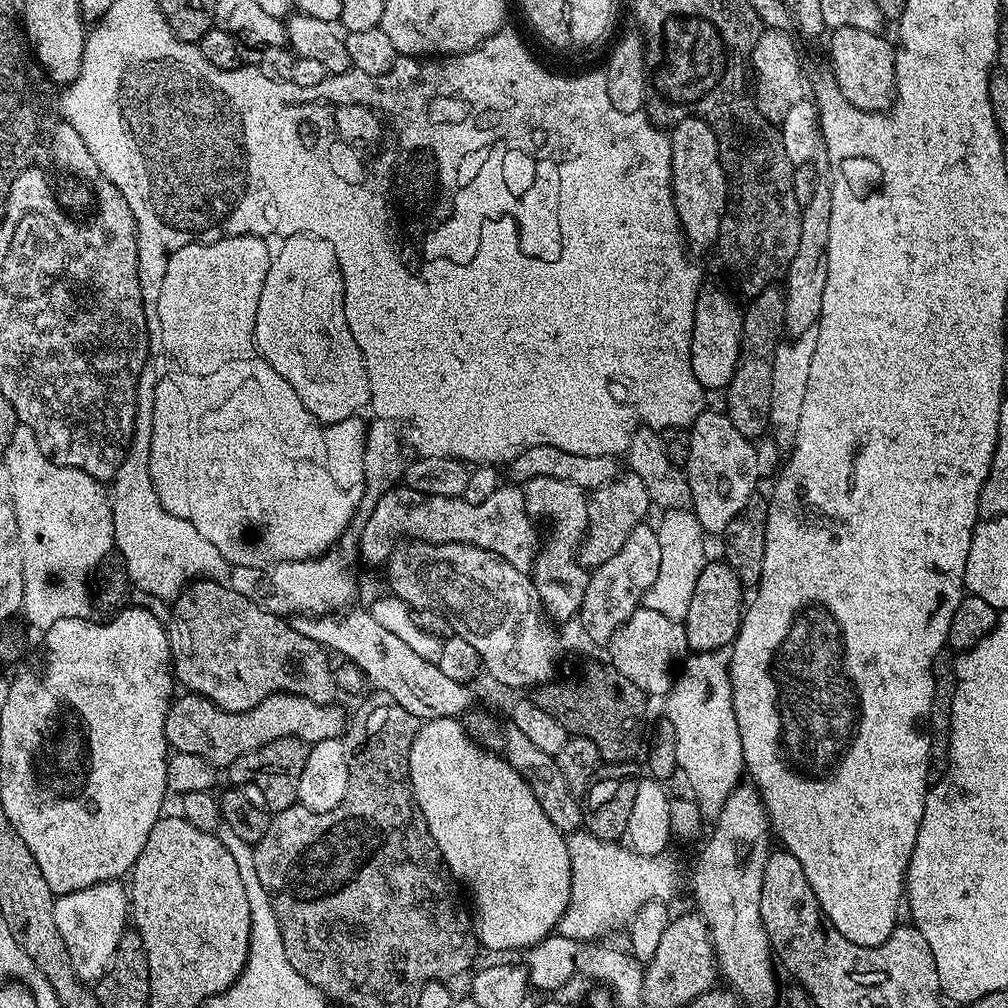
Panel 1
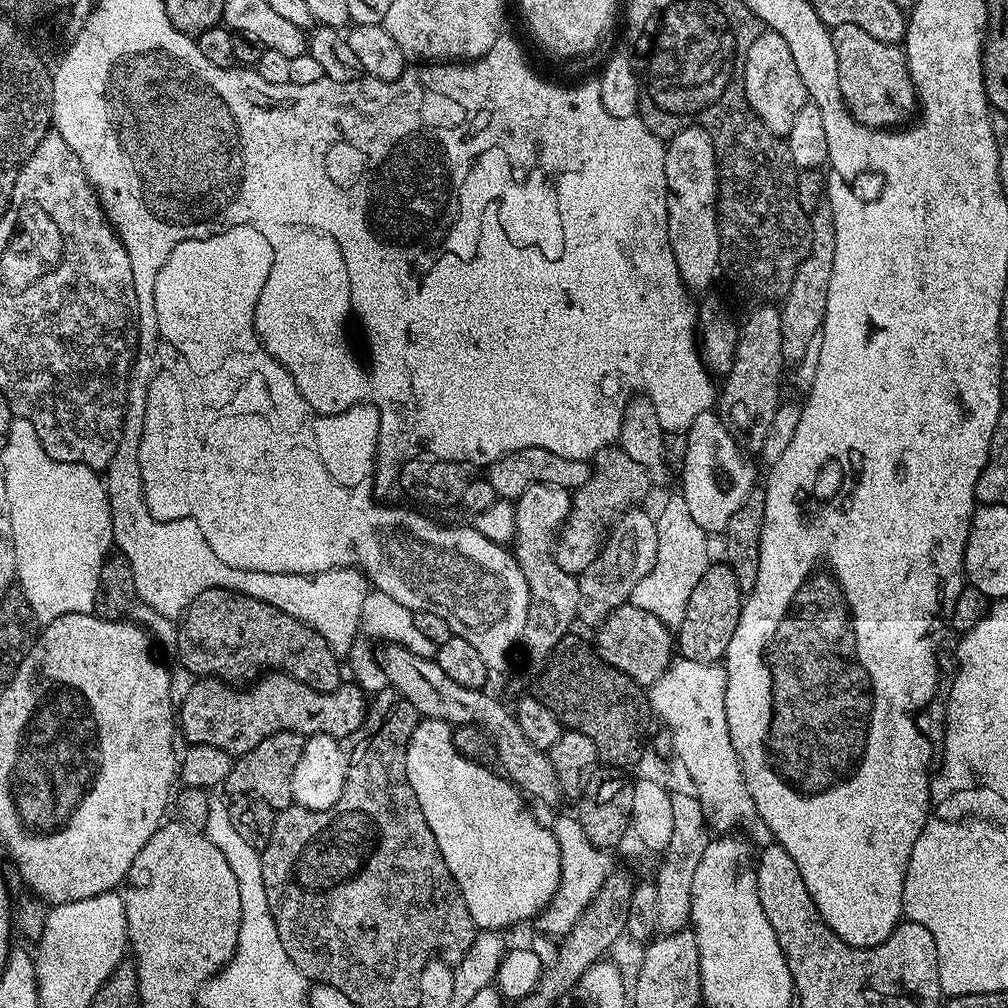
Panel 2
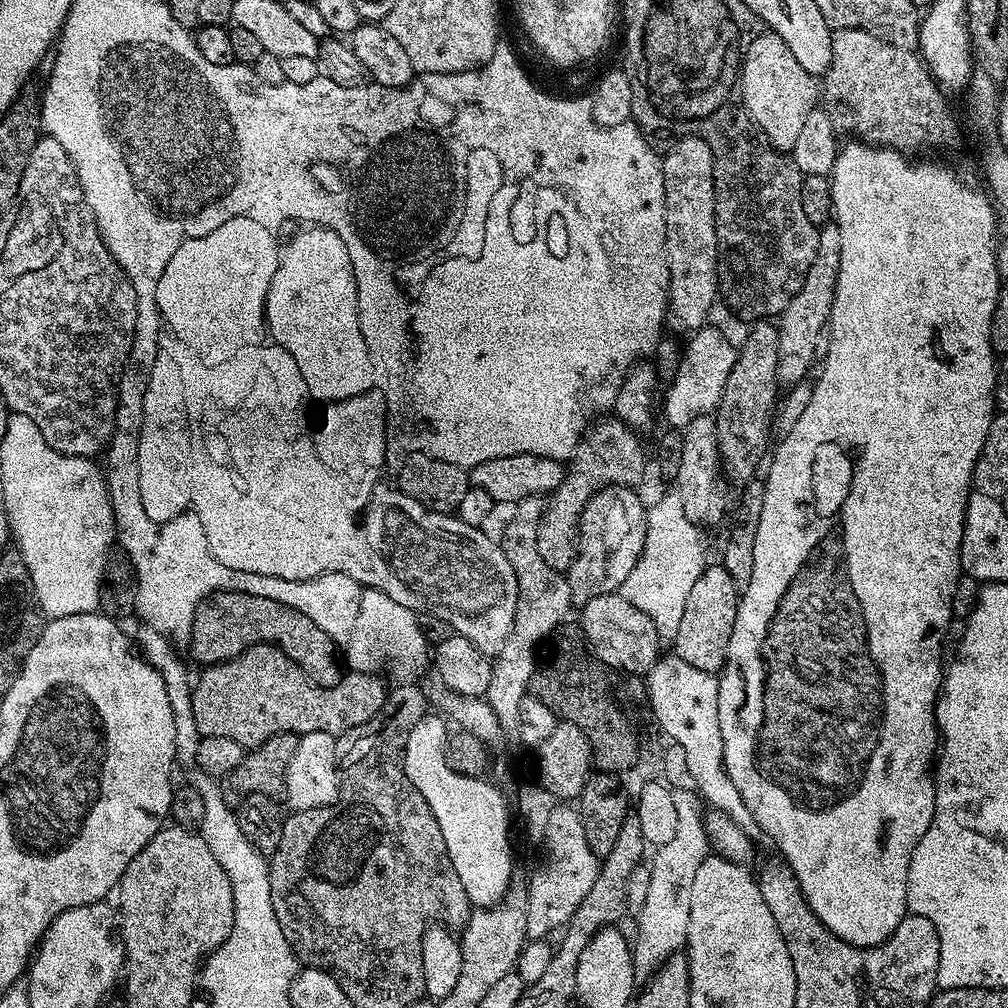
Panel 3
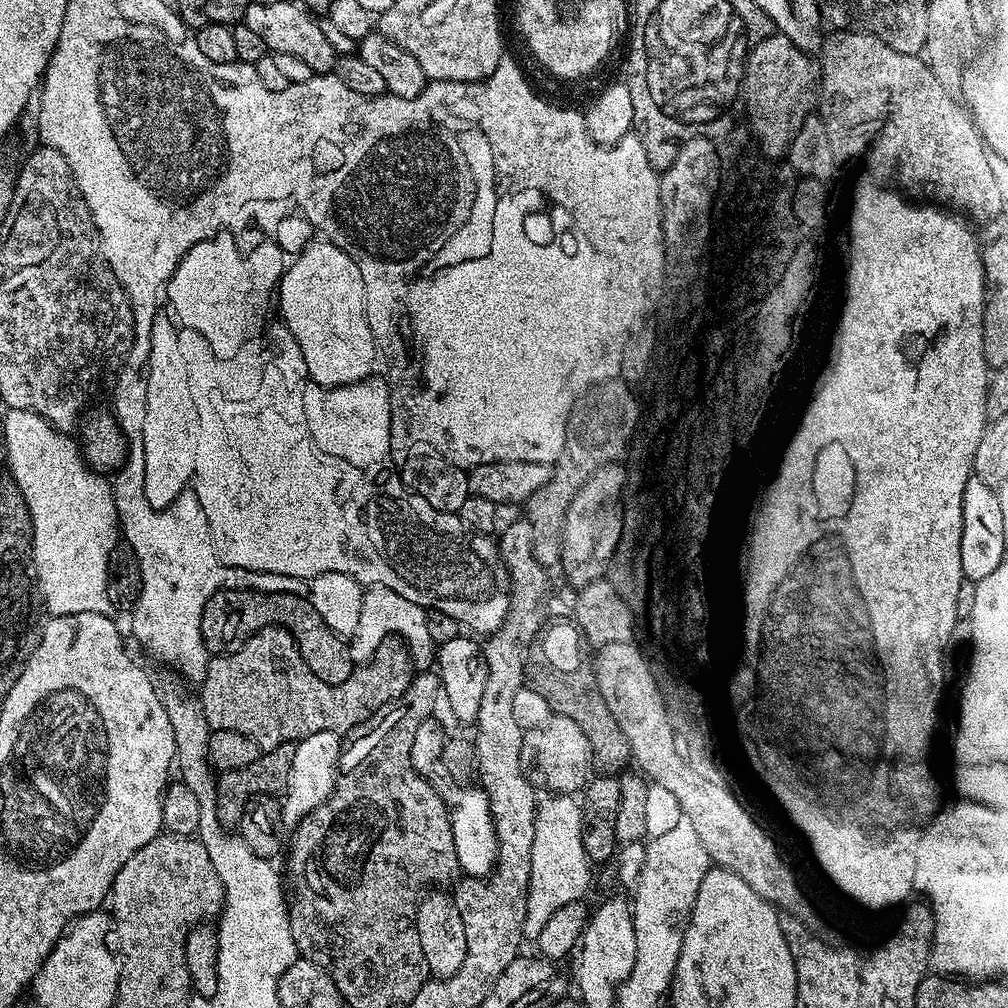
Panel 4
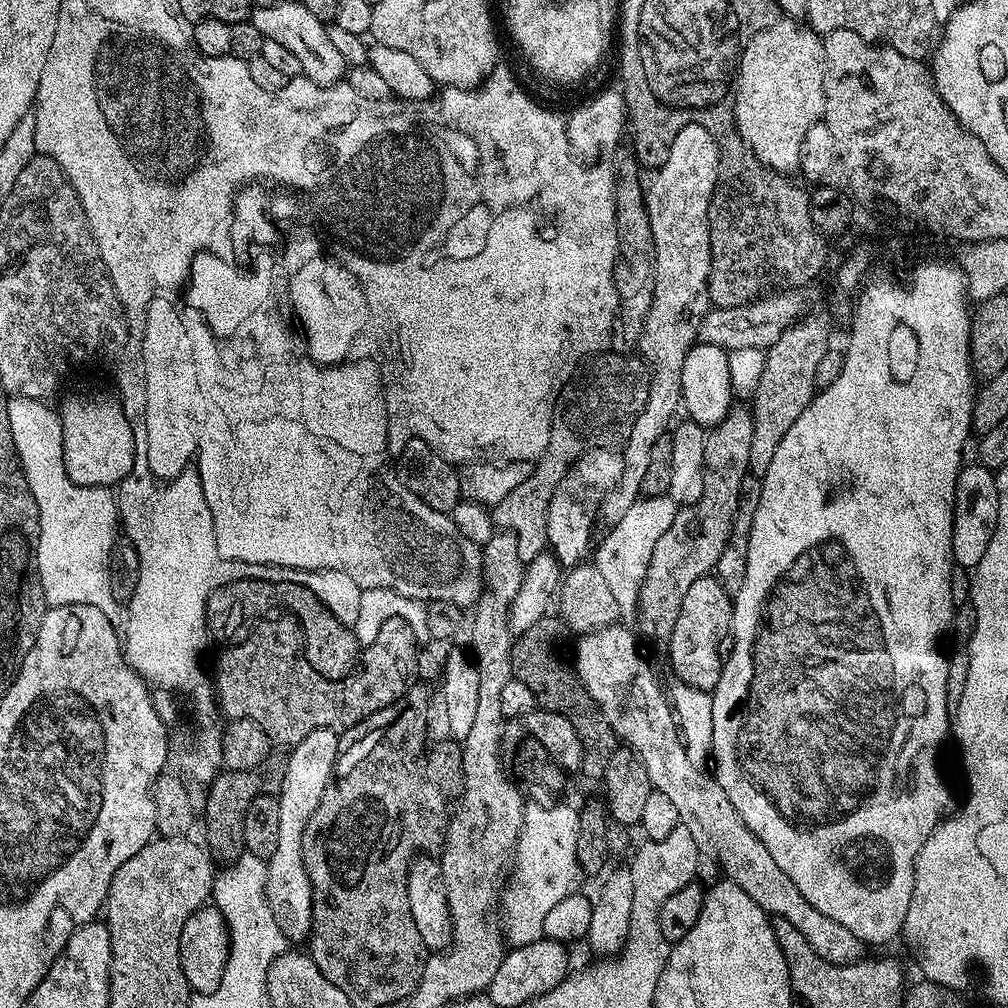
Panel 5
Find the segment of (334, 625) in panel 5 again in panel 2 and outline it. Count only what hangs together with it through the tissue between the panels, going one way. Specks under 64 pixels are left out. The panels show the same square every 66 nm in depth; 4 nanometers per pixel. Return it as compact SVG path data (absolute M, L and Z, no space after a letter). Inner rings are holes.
M207 588L188 601L176 630L174 651L180 655L181 666L186 671L193 672L196 678L215 678L220 682L251 681L259 677L262 670L279 670L291 674L298 682L319 692L332 692L342 683L340 668L336 665L336 653L332 651L328 641L320 637L314 629L301 620L294 620L291 616L282 614L282 610L266 602L258 602L249 596L221 588Z

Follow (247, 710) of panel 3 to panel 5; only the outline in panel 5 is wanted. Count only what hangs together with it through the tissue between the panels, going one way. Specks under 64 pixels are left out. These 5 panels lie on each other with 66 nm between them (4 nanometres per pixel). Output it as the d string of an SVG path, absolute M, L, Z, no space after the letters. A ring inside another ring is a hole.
M276 614L261 620L246 639L225 647L223 652L215 657L214 691L218 708L223 715L224 712L228 715L229 721L256 722L272 739L273 745L294 746L314 730L352 728L355 724L370 719L375 712L390 707L395 700L396 703L403 701L405 694L417 679L416 667L420 664L420 656L416 649L418 643L415 634L406 621L402 617L388 618L382 623L373 644L363 649L358 670L353 671L352 675L344 680L327 680L314 670L314 666L310 666L310 662L304 656L301 621L287 614Z

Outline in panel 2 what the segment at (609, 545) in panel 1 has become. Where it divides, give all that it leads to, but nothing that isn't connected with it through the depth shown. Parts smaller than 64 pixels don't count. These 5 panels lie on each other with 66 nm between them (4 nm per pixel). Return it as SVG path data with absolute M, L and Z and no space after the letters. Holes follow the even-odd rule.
M621 447L603 448L596 453L592 476L582 487L571 493L572 509L560 525L558 539L554 544L556 561L562 570L566 570L566 574L579 577L580 573L591 566L606 539L604 523L608 519L611 521L617 514L639 505L640 499L648 492L648 479L650 473L638 462L634 462Z

